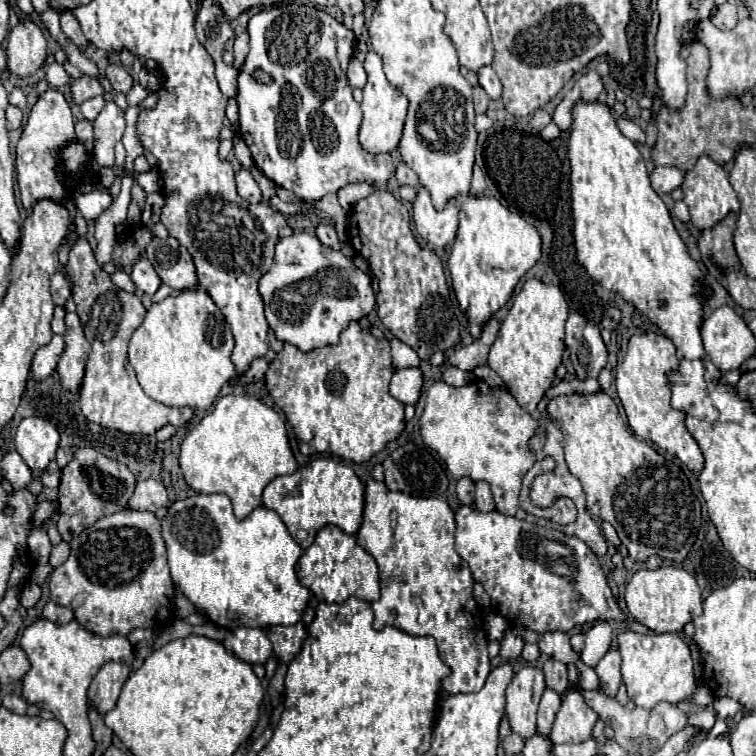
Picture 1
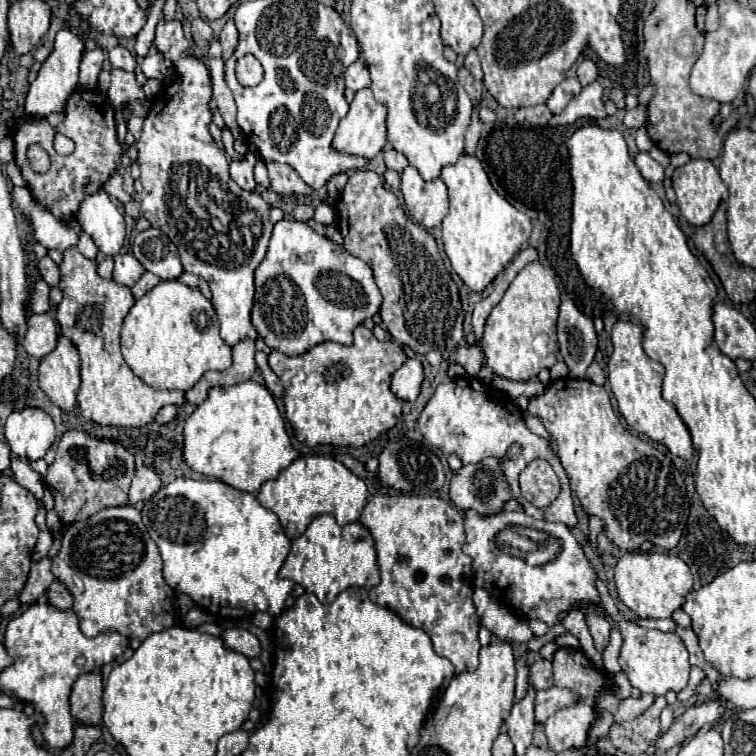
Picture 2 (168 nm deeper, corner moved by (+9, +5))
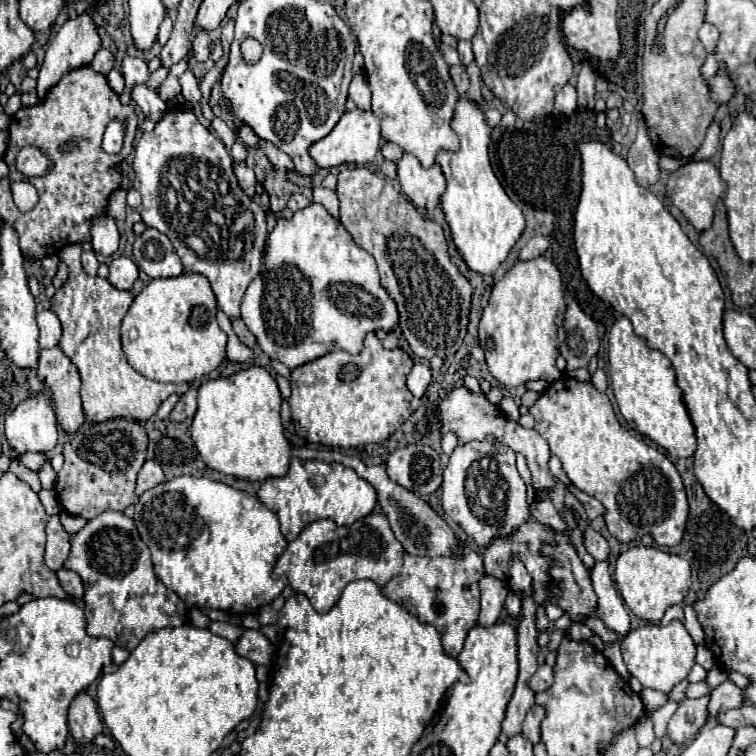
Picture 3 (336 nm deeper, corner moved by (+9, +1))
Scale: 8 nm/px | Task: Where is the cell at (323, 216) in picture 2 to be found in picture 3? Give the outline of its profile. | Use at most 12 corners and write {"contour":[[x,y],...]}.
{"contour":[[312,203],[270,231],[242,321],[294,369],[398,325],[370,253]]}

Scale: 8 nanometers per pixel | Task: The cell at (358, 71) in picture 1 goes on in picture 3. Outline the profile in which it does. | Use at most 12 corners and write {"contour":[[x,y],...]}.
{"contour":[[354,75],[350,99],[370,109],[370,89],[364,75]]}

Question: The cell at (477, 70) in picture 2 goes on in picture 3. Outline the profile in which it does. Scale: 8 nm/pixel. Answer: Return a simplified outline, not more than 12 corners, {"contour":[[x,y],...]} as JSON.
{"contour":[[470,41],[458,43],[458,55],[462,65],[474,61]]}

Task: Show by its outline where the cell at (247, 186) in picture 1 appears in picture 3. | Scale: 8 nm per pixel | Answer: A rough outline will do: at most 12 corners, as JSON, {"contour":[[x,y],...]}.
{"contour":[[246,161],[234,163],[242,191],[252,197],[256,187],[254,171]]}

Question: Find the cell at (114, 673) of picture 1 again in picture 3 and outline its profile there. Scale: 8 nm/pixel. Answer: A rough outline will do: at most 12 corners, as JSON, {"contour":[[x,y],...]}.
{"contour":[[82,691],[70,705],[68,725],[78,743],[104,725],[94,699]]}

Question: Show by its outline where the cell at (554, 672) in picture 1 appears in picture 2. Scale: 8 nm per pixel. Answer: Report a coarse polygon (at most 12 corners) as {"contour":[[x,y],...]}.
{"contour":[[532,663],[528,681],[536,691],[552,685],[552,663]]}

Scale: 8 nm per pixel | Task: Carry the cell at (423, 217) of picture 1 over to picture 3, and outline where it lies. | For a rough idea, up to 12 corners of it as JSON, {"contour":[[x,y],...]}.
{"contour":[[410,153],[398,163],[402,193],[434,211],[446,191],[438,165],[424,169]]}

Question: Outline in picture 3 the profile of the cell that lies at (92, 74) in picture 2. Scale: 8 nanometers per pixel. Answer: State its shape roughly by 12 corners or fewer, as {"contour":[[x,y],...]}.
{"contour":[[108,49],[94,55],[90,67],[106,75],[114,67],[114,55]]}

